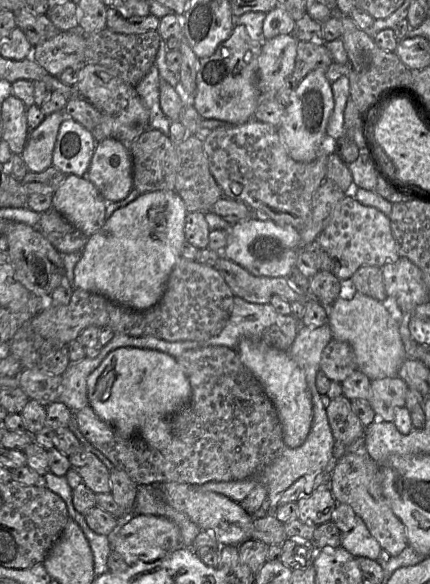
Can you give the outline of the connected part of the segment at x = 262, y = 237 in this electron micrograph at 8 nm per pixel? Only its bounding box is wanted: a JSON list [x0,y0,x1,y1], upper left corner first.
[221,216,303,277]

